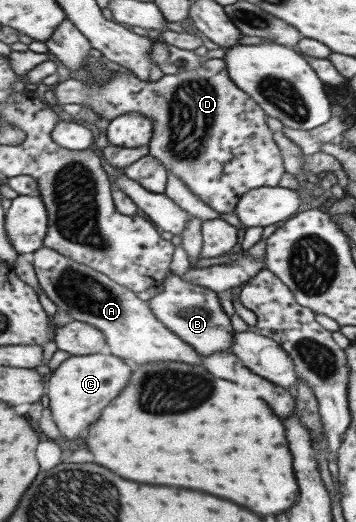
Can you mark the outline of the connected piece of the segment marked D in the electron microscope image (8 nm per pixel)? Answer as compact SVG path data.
M221 58L207 59L191 71L163 74L157 81L141 81L134 74L113 71L104 81L85 85L77 78L69 78L57 82L51 89L58 105L78 103L108 120L126 113L141 114L150 119L152 134L146 145L148 154L159 160L166 173L176 175L191 193L217 214L233 213L235 204L246 191L277 186L283 175L282 157L273 141L272 131L265 124L265 112L242 89L235 87Z

